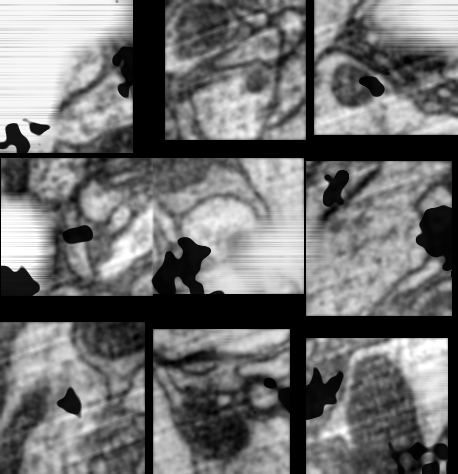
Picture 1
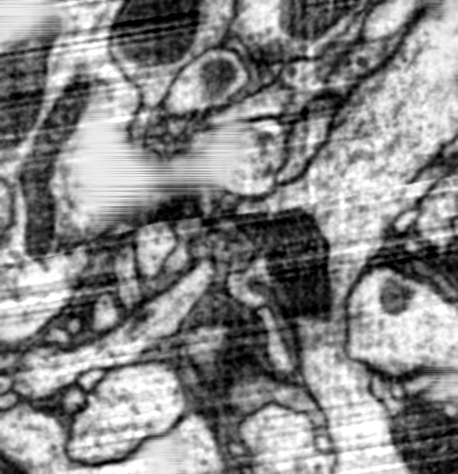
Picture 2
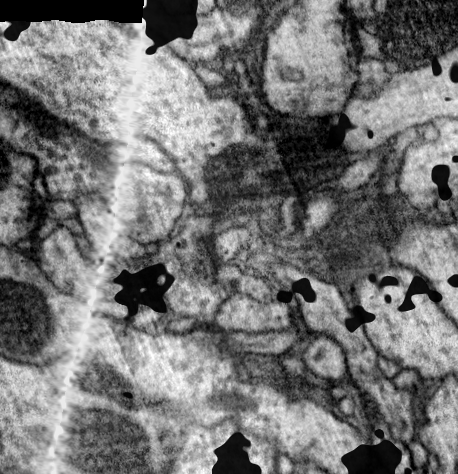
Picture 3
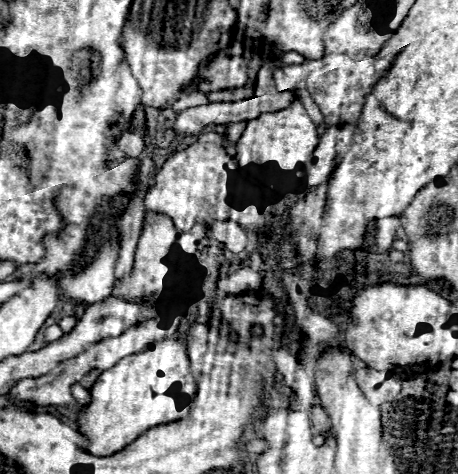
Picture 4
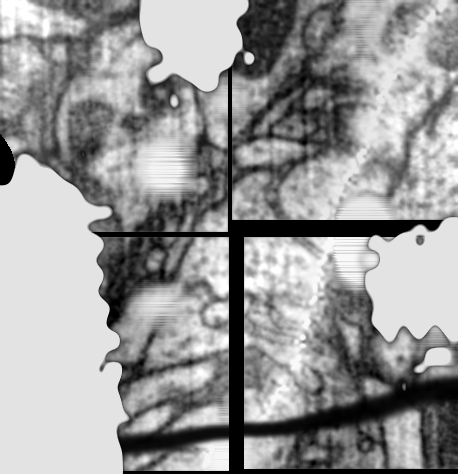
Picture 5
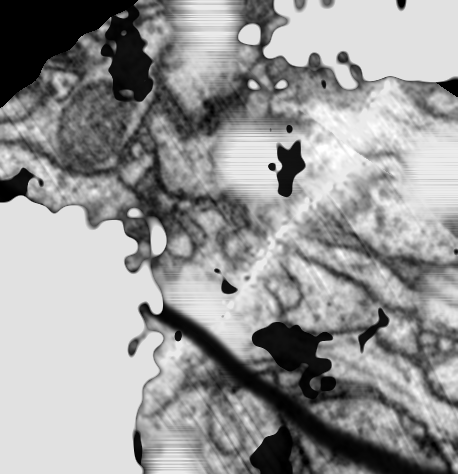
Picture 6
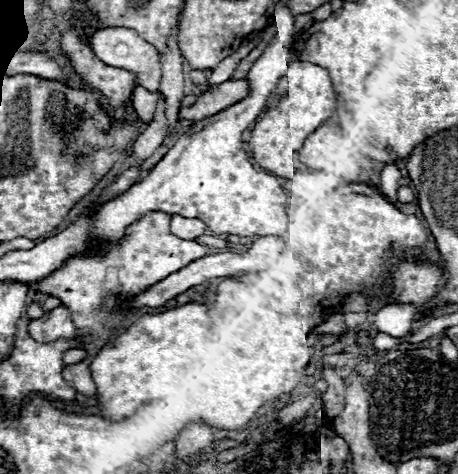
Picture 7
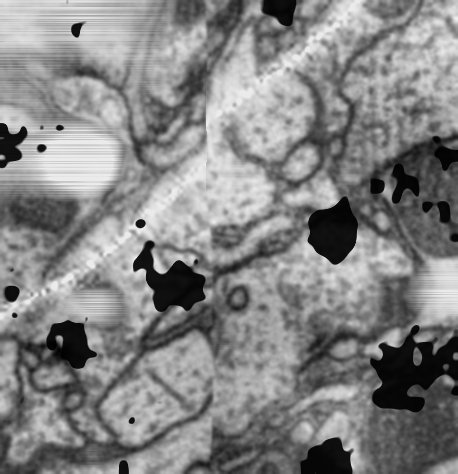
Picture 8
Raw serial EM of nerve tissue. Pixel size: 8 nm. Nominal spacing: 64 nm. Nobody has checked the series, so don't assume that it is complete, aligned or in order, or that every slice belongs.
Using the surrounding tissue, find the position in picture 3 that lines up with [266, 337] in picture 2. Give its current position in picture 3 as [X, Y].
[331, 196]

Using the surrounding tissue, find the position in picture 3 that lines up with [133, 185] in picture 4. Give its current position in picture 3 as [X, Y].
[193, 340]

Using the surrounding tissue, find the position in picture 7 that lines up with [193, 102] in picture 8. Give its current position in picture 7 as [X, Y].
[230, 61]

